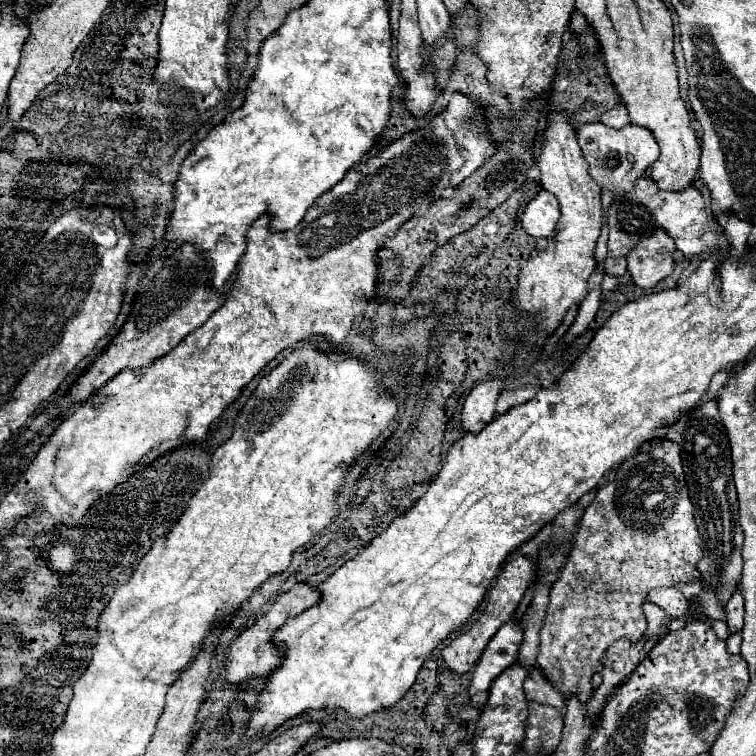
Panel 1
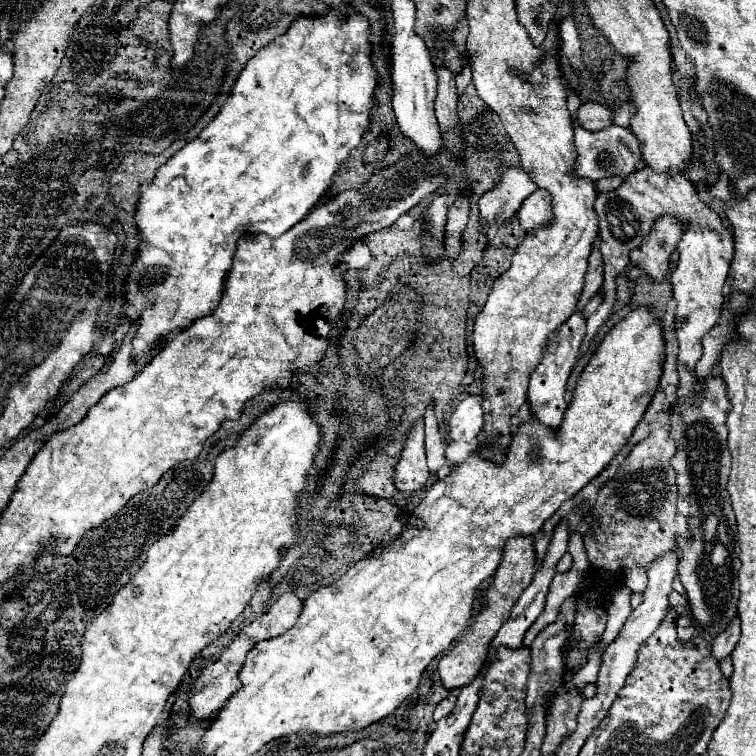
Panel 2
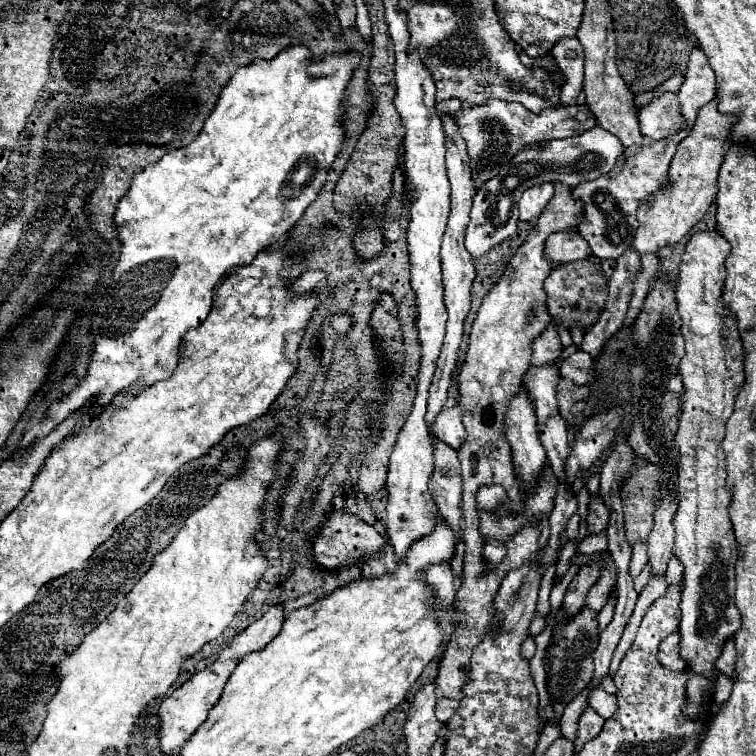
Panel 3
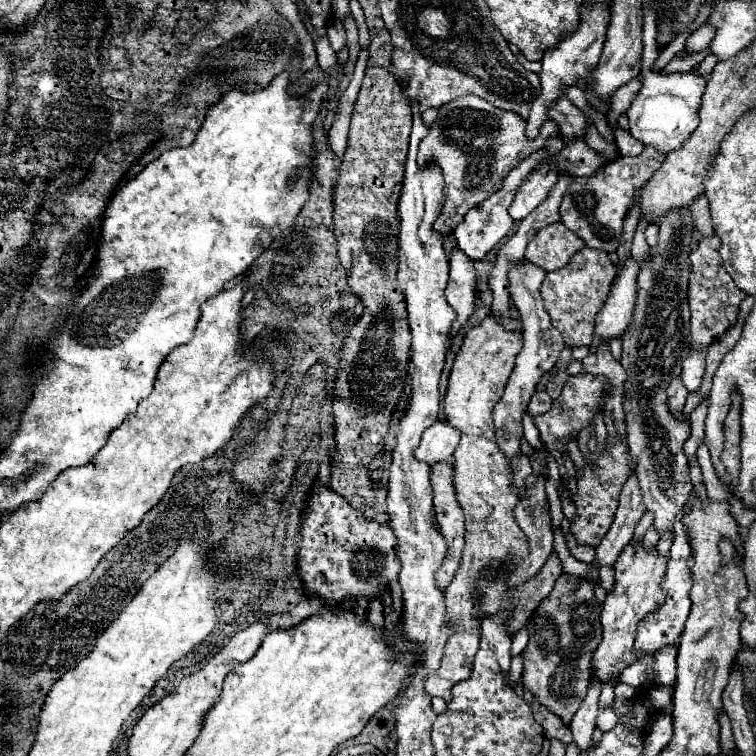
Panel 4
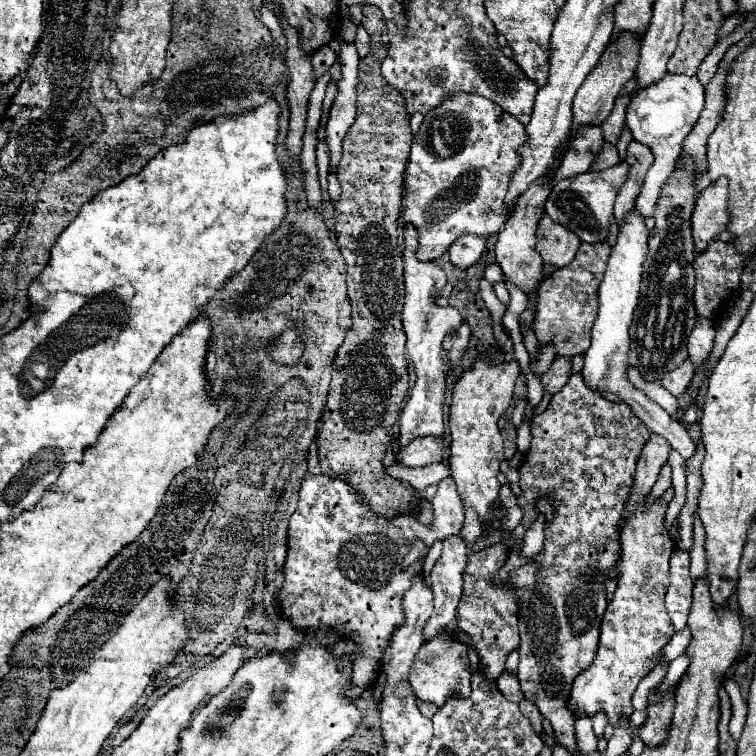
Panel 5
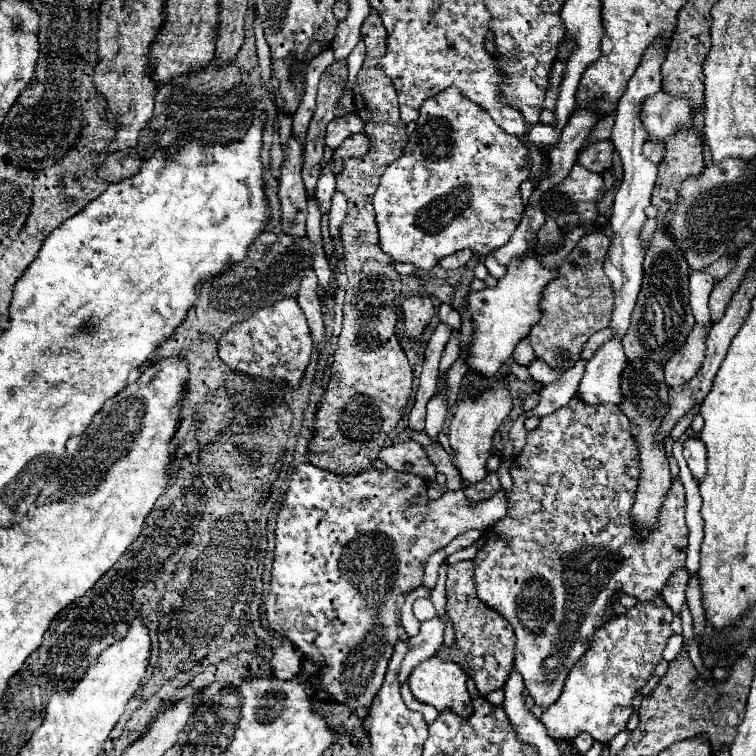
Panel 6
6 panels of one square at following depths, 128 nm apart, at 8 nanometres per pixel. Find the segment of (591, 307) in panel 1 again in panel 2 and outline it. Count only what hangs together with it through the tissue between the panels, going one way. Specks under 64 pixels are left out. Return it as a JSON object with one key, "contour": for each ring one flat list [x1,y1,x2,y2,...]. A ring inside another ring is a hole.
{"contour":[[576,312,568,318,568,324,564,324,564,328,560,332,556,332,556,336,552,336,552,344,548,344,546,356,540,360,540,364,536,366,536,370,530,376,530,388,528,388,530,408,540,422,544,422,552,428,556,428,562,422,564,408,566,408,566,400,564,400,566,380,568,380,572,366,576,364,576,360,580,356,580,346,584,342,584,336,586,336,586,318,582,312]]}

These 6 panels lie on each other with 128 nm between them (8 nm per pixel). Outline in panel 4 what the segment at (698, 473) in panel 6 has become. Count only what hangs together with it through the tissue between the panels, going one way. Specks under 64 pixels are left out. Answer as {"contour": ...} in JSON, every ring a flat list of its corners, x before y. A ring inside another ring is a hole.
{"contour":[[630,258,618,266,618,274,612,282,610,296,596,316,596,332,592,348,600,344,600,340,610,340,614,336,622,336,626,326,632,320,632,310,636,302,636,276,638,264]]}

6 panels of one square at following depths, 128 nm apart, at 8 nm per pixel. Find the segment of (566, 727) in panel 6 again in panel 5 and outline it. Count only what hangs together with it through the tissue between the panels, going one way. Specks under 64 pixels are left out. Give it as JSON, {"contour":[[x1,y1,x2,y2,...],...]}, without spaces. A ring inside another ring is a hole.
{"contour":[[660,502,648,510,640,506,640,512,620,530,620,556,616,562,618,586,602,618,600,646,594,664,572,684,572,710,576,714,590,712,590,716,594,716,598,710,604,710,610,724,616,724,622,714,630,716,634,712,630,698,638,682,650,672,660,650,672,638,672,624,664,598,670,584,668,560,674,552,674,542,664,532,664,512,666,506]]}

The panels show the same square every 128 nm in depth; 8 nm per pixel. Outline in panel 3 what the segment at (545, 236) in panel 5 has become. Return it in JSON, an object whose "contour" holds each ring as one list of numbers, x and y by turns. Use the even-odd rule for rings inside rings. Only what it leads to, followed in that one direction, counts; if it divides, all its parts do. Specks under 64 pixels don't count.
{"contour":[[556,232,546,242,546,256,554,264,584,260,590,254,592,252,588,248,588,242,576,232]]}

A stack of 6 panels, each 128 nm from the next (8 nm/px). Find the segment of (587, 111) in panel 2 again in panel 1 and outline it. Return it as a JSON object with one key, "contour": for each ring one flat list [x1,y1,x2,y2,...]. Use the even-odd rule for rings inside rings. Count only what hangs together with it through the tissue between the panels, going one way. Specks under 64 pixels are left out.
{"contour":[[620,102,620,104,616,104,612,110,608,110,606,114,602,114,600,122,606,124,606,126,612,126,612,128,624,128,624,126,630,124,628,108]]}

